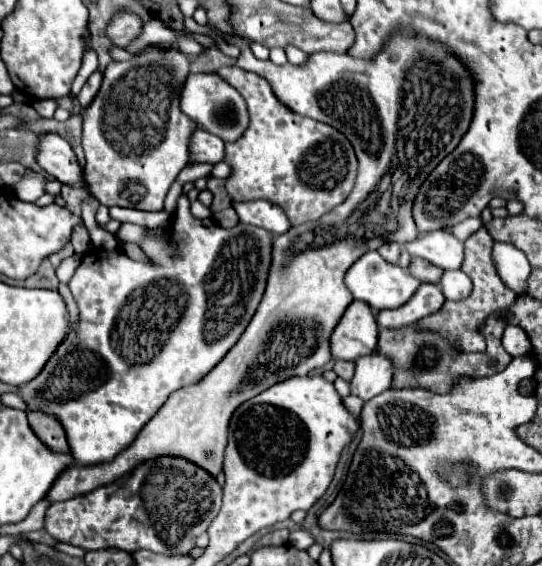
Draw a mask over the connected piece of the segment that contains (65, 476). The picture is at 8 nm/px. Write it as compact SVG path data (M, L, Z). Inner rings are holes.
M402 29L392 33L370 59L322 51L308 55L306 63L298 67L256 59L244 39L234 39L232 43L242 49L234 63L236 67L264 75L286 107L322 121L348 137L358 157L356 185L348 199L328 215L274 237L270 275L262 303L236 347L232 347L198 385L174 391L164 407L138 433L136 441L118 457L102 465L68 467L48 491L50 501L86 495L118 481L146 459L162 455L190 459L190 463L218 477L222 473L230 415L240 403L256 397L274 383L306 375L332 361L330 335L346 307L354 301L344 283L346 271L364 253L384 243L408 243L418 237L412 219L414 197L430 171L458 147L472 123L472 73L446 45L416 35L414 31ZM400 141L406 141L406 167L394 165Z

